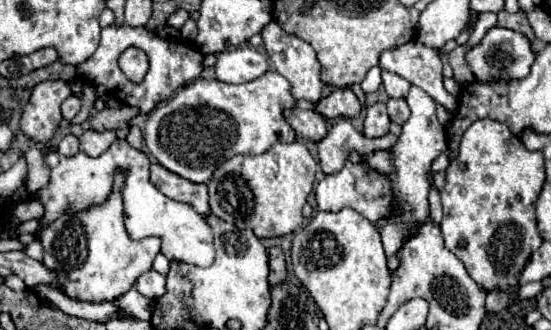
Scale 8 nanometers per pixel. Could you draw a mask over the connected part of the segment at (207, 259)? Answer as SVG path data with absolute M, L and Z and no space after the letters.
M115 140L103 154L91 158L83 152L75 156L63 156L59 152L49 152L45 166L51 170L49 184L35 192L35 198L43 204L45 214L39 220L39 232L53 224L63 212L83 212L93 204L103 204L113 188L113 174L123 170L127 174L121 188L123 206L125 206L125 230L131 240L141 240L147 236L161 238L161 252L167 260L181 260L193 266L209 266L215 258L213 232L203 216L199 216L189 204L177 202L161 194L149 180L149 158L143 150L129 146L125 140Z

